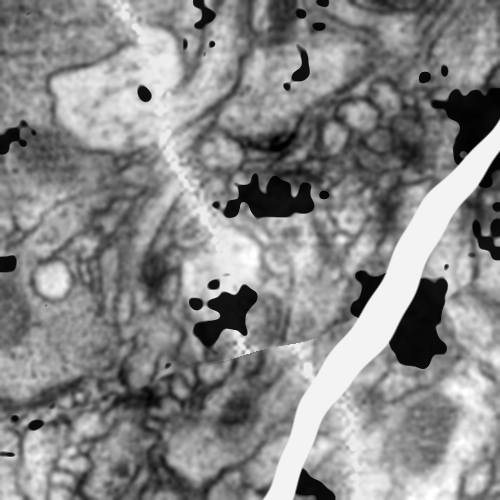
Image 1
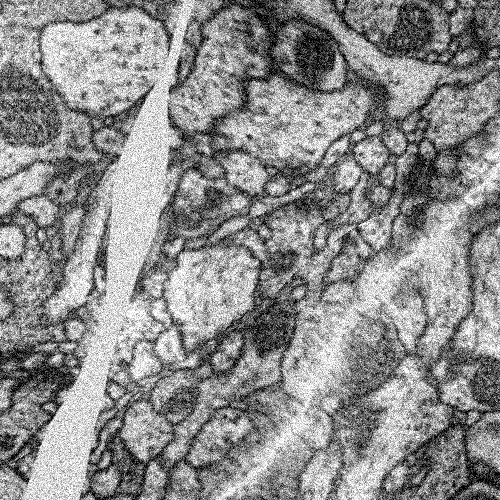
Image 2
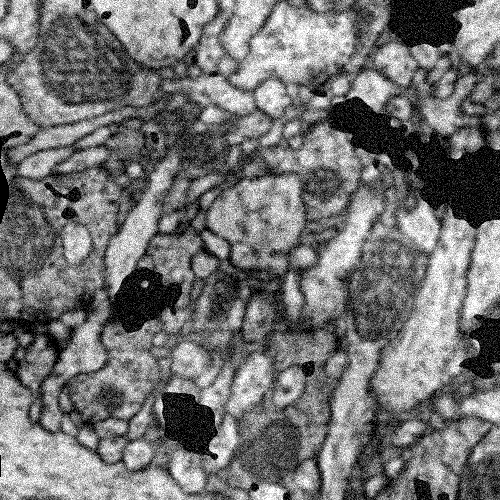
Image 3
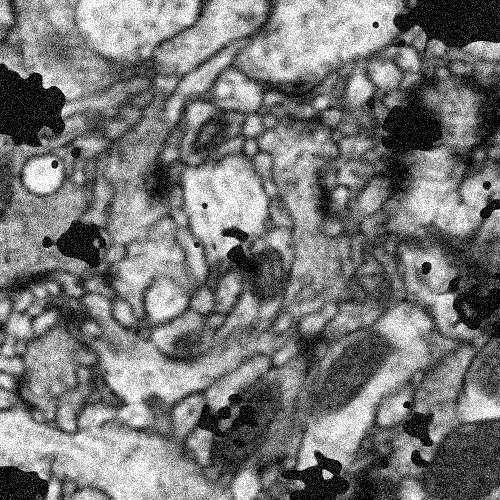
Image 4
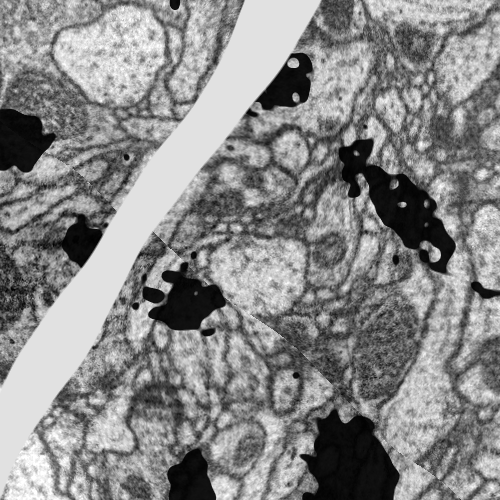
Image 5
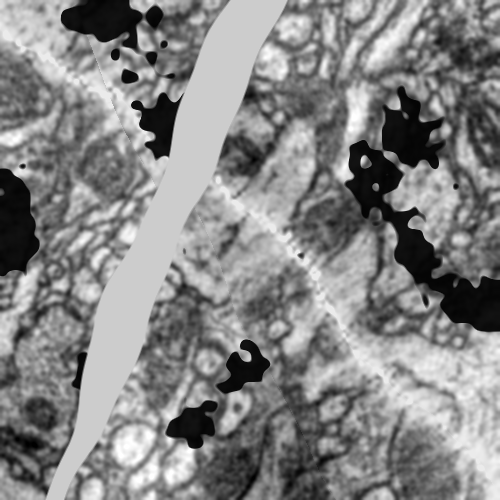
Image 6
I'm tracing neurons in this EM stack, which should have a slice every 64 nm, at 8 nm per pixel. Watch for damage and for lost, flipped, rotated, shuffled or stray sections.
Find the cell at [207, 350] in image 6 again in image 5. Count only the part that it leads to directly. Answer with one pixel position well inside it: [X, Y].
[285, 393]

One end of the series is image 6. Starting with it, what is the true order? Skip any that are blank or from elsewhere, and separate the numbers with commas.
6, 3, 5, 2, 1, 4

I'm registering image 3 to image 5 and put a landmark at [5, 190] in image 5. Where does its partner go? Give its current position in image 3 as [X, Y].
[27, 137]

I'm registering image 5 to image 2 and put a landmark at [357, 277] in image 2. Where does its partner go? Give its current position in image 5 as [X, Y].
[376, 265]

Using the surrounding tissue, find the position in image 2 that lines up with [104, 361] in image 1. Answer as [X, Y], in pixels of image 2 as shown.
[59, 334]

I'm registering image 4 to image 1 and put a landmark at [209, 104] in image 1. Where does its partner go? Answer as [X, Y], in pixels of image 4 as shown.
[225, 43]

